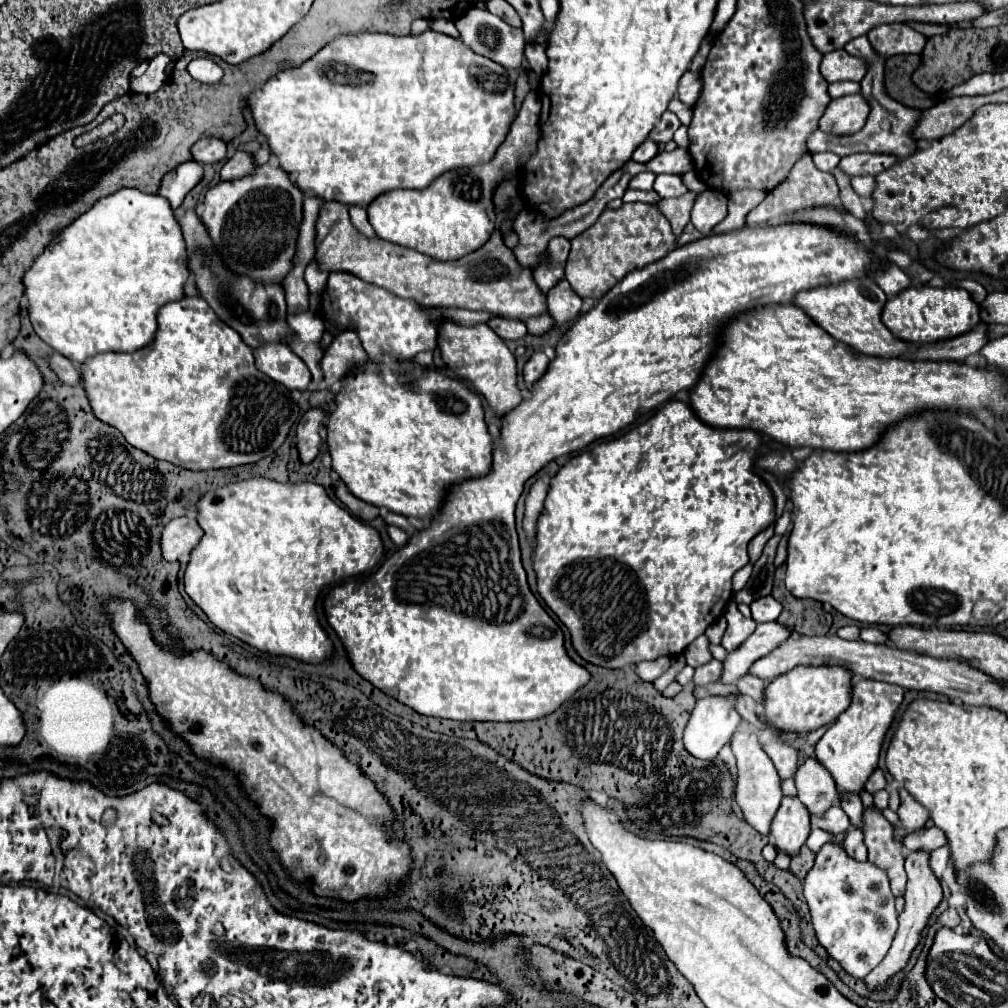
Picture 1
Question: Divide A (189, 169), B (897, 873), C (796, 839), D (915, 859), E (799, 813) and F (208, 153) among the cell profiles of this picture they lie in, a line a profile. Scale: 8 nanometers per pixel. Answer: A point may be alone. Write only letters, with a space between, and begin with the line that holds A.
A
B
C E
D
F

